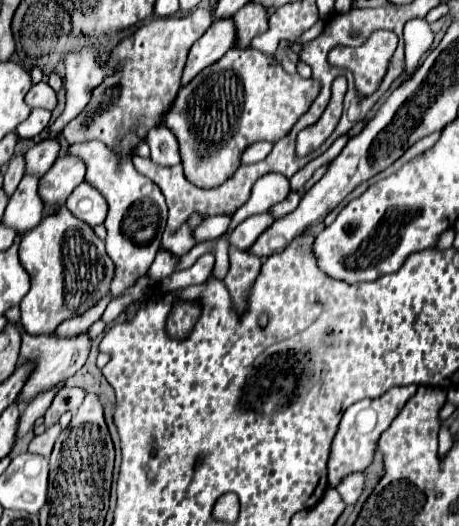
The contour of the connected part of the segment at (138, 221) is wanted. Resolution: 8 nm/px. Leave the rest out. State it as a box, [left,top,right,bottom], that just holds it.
[68,141,168,299]

